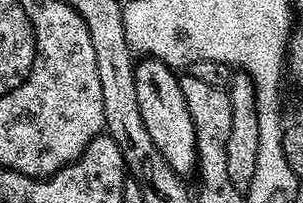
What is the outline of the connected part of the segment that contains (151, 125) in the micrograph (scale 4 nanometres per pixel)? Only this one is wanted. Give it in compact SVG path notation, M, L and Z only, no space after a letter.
M145 57L136 62L135 96L139 98L139 111L147 126L155 147L167 163L179 174L189 175L197 168L197 144L195 123L191 123L191 111L187 111L187 99L183 99L181 77L167 63L154 57Z

